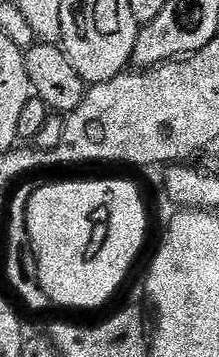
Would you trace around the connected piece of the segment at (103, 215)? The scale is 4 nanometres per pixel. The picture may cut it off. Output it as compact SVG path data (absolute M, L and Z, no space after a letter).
M100 178L97 182L52 182L34 191L32 198L30 194L26 202L26 225L30 250L34 255L36 280L46 292L48 302L57 302L72 310L96 310L115 296L116 289L131 272L148 234L148 210L140 199L139 188L124 178Z

